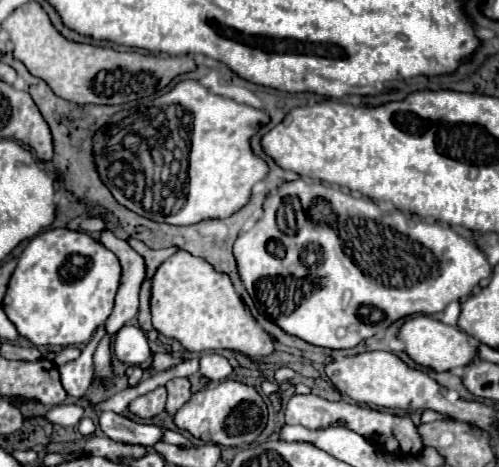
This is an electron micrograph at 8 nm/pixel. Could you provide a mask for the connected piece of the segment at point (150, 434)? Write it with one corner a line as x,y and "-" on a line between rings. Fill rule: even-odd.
103,412
99,418
101,430
117,442
125,444
143,444
153,446
157,440
161,440
161,428
155,424
141,424
131,420
129,416
117,414
117,412

